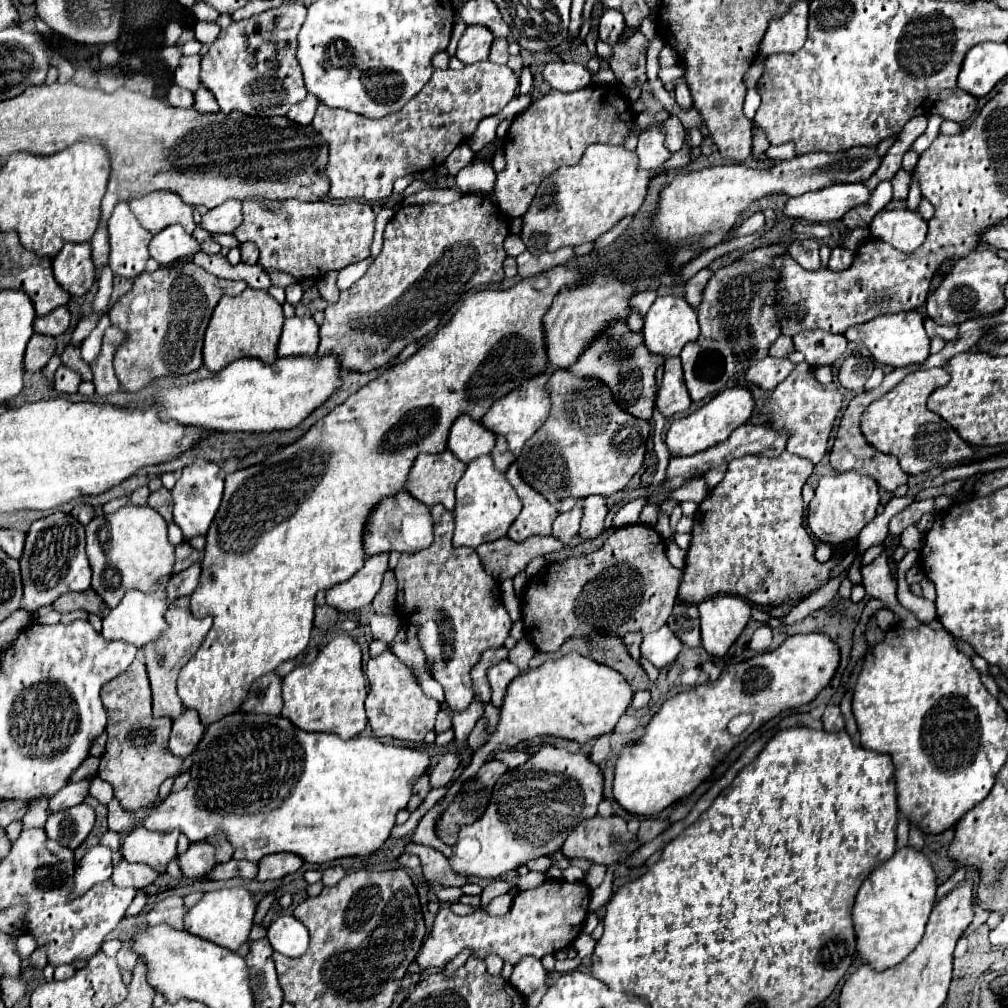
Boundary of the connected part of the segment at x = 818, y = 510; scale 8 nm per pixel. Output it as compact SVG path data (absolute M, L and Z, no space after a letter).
M858 472L824 476L820 478L816 494L808 506L808 526L820 542L842 544L860 534L860 530L876 516L878 506L880 494L878 484L872 476L864 476Z

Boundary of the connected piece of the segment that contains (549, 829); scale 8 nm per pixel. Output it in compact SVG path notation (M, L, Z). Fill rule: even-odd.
M542 746L522 768L508 770L498 780L484 816L478 822L470 824L468 828L460 828L458 842L452 846L454 850L450 858L452 870L462 876L498 878L508 870L526 864L532 858L554 854L556 850L562 848L566 836L574 830L574 826L596 814L596 808L602 800L602 790L604 790L602 770L588 756L572 754L564 748Z

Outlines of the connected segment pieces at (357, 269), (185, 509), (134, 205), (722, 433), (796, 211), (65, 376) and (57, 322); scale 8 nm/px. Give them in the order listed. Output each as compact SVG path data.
M366 258L366 260L362 260L362 262L356 262L356 264L348 266L348 268L342 268L342 270L338 272L336 286L338 286L340 290L348 290L356 280L360 280L360 278L364 276L364 272L368 270L368 266L370 266L372 262L374 262L374 258Z
M194 460L190 466L186 466L182 472L178 472L178 482L172 490L174 498L174 522L182 528L184 540L190 540L196 534L206 534L216 512L218 504L222 500L222 490L224 490L224 474L222 470L208 460Z
M150 192L142 198L130 200L130 208L150 234L158 234L172 224L182 224L188 234L196 228L192 220L192 206L184 204L174 192Z
M742 386L726 388L726 390L718 392L702 408L694 410L692 414L688 414L680 420L674 420L668 434L666 434L666 446L672 456L690 456L690 454L704 452L710 446L724 442L734 428L738 428L740 424L744 424L752 416L752 410L754 410L754 396L748 388L742 388Z
M838 184L828 186L818 192L808 192L796 198L790 198L784 204L784 216L788 218L804 218L808 222L826 224L832 220L840 220L848 210L866 202L870 198L870 190L864 184Z
M60 366L58 368L58 380L56 380L58 384L54 384L54 388L56 388L56 392L58 394L74 394L76 390L78 390L78 384L82 382L80 380L80 376L74 372L74 370L70 370L70 368L64 368L64 366Z
M66 306L56 308L54 312L40 316L34 320L34 332L46 334L46 336L60 336L70 324L70 312Z

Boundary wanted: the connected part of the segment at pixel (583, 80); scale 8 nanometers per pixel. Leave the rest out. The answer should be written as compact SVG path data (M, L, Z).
M574 62L544 64L542 76L550 88L560 92L574 92L578 88L584 88L586 84L592 84L592 74L588 72L588 68Z

